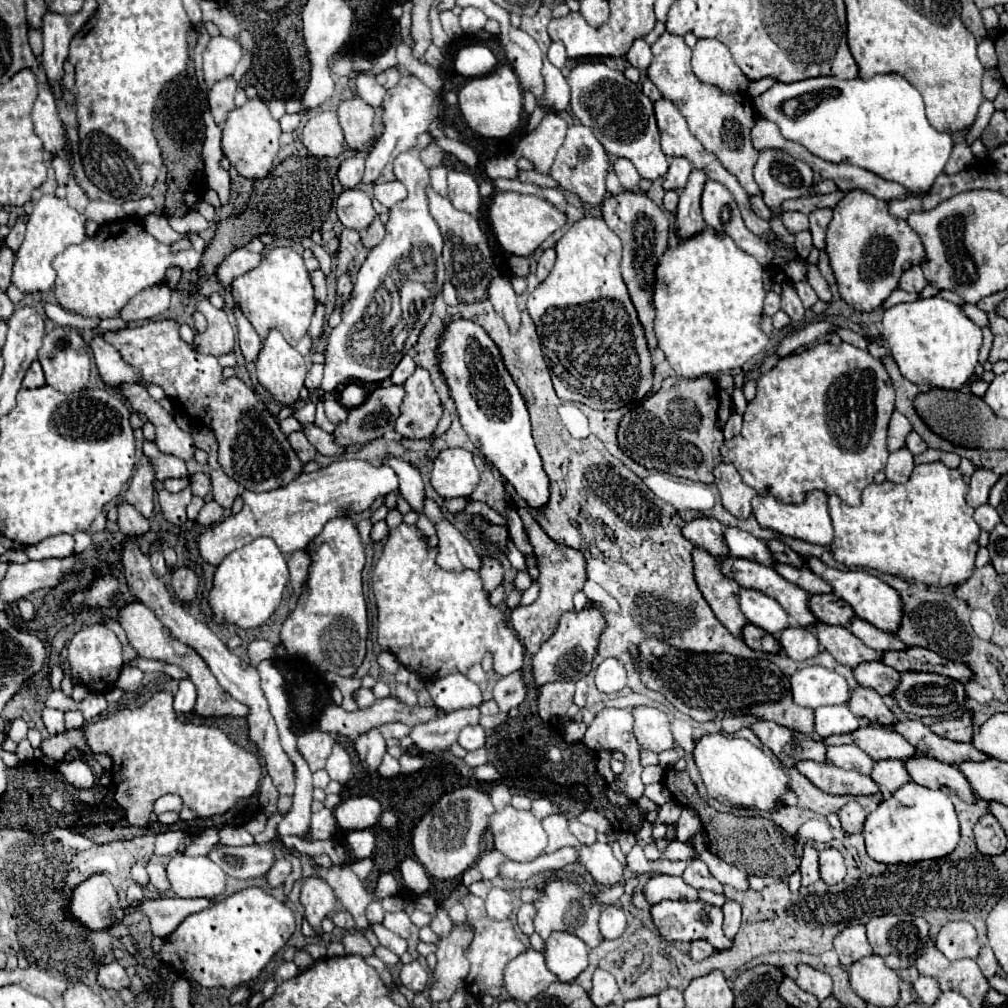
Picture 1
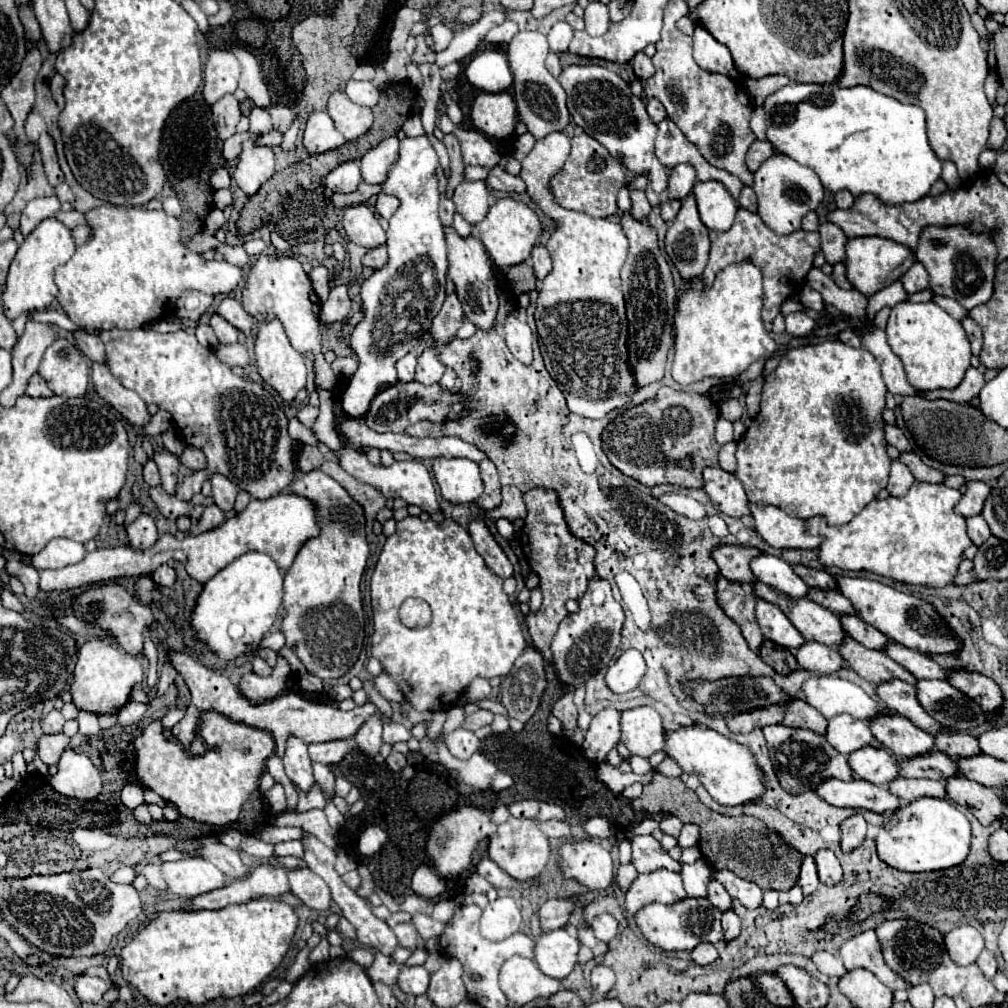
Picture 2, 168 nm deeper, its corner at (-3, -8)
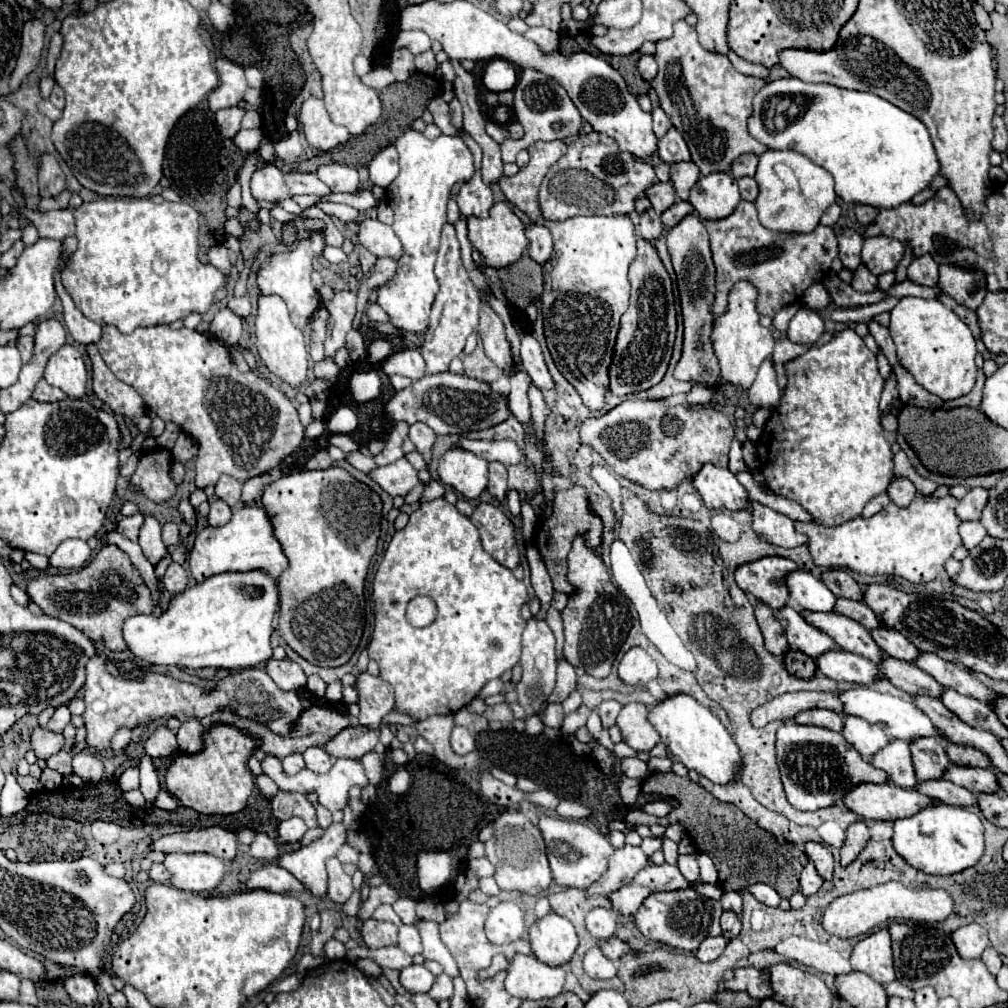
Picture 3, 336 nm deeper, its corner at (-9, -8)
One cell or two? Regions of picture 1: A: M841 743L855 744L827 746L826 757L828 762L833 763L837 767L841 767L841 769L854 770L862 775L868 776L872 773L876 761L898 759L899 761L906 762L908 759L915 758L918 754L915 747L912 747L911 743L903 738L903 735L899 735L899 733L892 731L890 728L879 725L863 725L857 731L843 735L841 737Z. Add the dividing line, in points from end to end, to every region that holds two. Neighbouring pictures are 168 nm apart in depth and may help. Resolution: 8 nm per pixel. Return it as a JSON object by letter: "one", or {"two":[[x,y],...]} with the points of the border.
{"A":{"two":[[853,744],[860,747],[875,762]]}}

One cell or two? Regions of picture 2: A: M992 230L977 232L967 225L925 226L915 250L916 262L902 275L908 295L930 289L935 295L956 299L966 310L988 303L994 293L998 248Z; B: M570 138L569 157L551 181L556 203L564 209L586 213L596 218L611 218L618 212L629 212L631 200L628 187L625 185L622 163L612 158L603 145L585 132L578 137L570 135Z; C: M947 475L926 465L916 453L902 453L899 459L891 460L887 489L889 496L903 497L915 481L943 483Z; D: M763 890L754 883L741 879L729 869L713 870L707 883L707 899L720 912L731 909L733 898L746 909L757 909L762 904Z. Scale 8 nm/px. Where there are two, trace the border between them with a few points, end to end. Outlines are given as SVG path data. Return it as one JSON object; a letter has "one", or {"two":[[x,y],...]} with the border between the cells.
{"A":{"two":[[916,261],[922,265],[927,273],[929,288]]},"B":{"two":[[625,185],[616,194],[616,205],[619,211]]},"C":{"two":[[899,460],[909,468],[916,480]]},"D":{"two":[[710,876],[715,878],[733,897]]}}

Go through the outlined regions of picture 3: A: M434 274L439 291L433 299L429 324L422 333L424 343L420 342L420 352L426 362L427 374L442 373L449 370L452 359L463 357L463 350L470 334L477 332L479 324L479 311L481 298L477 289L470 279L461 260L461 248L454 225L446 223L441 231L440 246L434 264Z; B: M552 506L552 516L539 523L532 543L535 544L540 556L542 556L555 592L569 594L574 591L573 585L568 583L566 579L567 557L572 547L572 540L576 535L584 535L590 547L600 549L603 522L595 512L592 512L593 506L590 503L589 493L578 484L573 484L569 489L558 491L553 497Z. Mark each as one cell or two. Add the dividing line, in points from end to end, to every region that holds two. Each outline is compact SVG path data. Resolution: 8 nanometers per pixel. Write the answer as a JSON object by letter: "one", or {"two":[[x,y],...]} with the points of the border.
{"A":"one","B":"one"}

